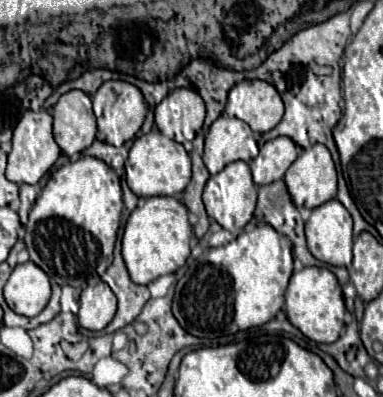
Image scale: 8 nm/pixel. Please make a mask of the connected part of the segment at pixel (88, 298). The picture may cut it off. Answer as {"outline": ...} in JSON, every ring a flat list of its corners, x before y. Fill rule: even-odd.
{"outline":[[99,282,95,286,87,286,79,296,79,324,87,330,103,330,117,312,117,298,105,286,105,282]]}

